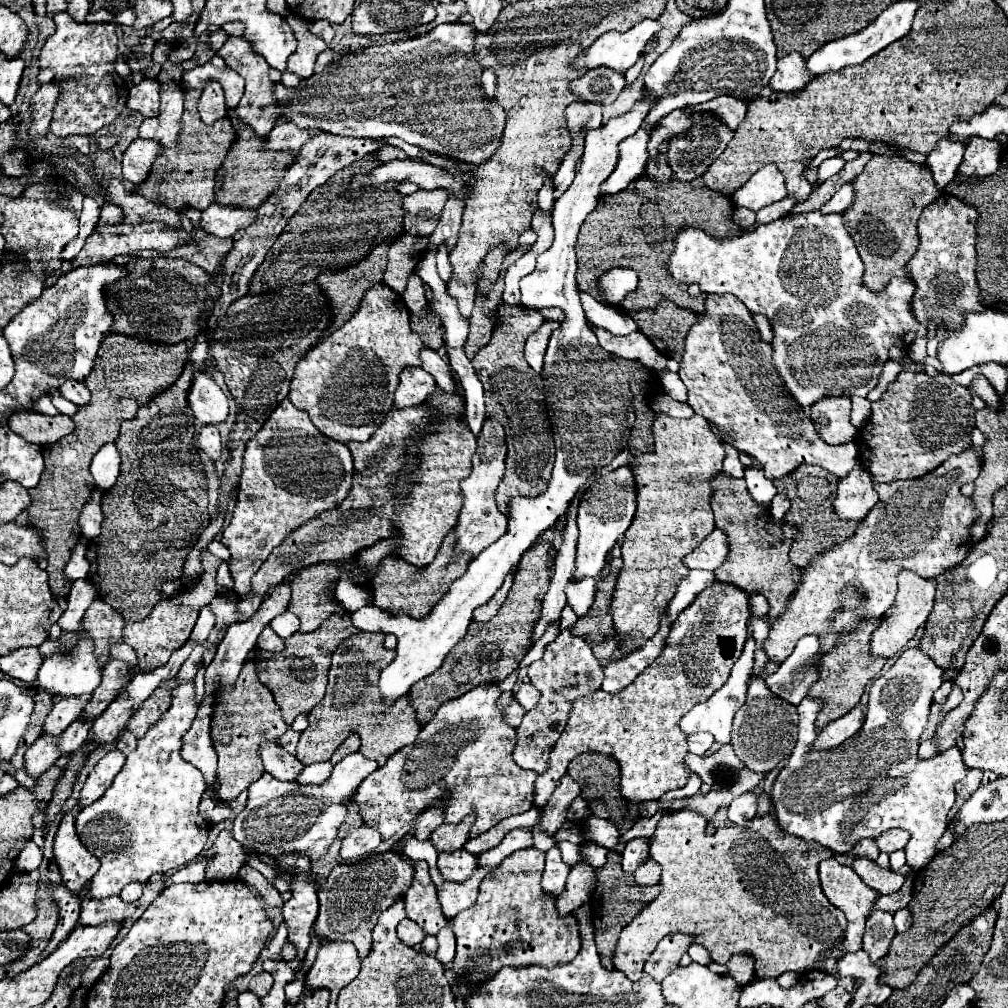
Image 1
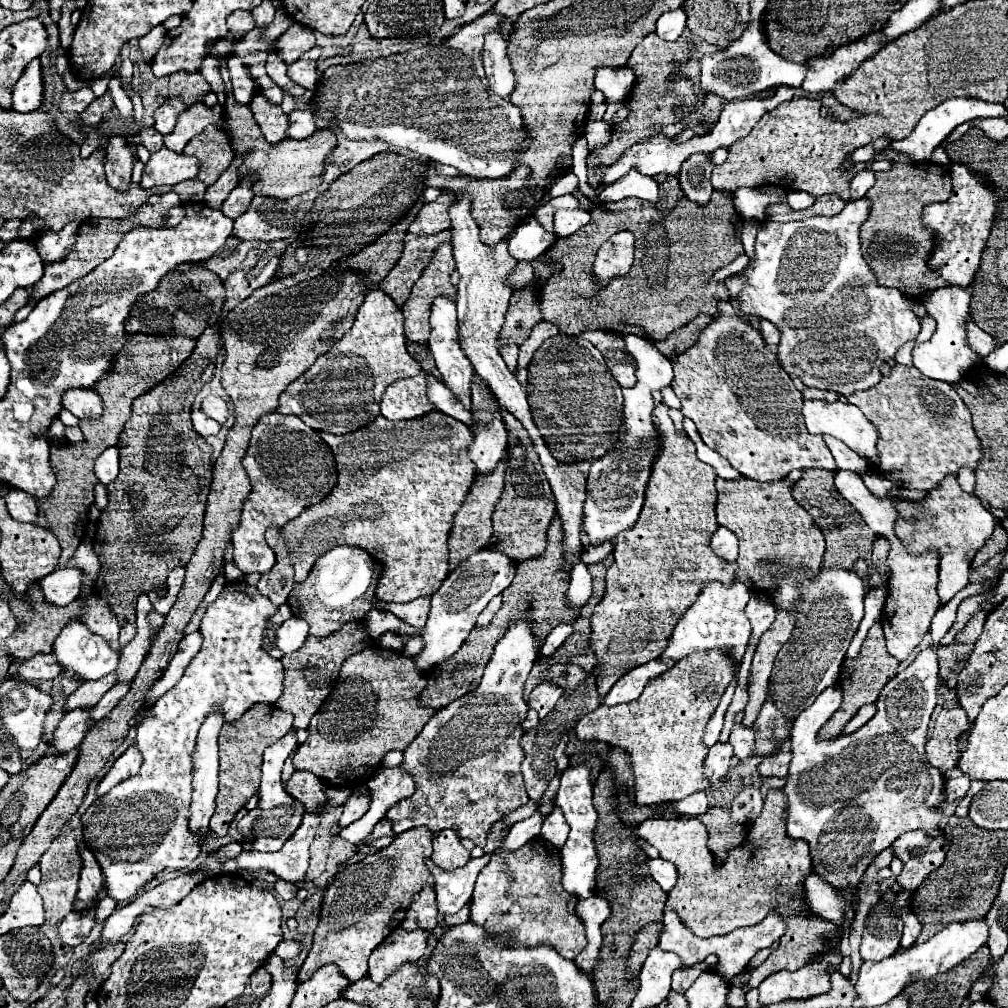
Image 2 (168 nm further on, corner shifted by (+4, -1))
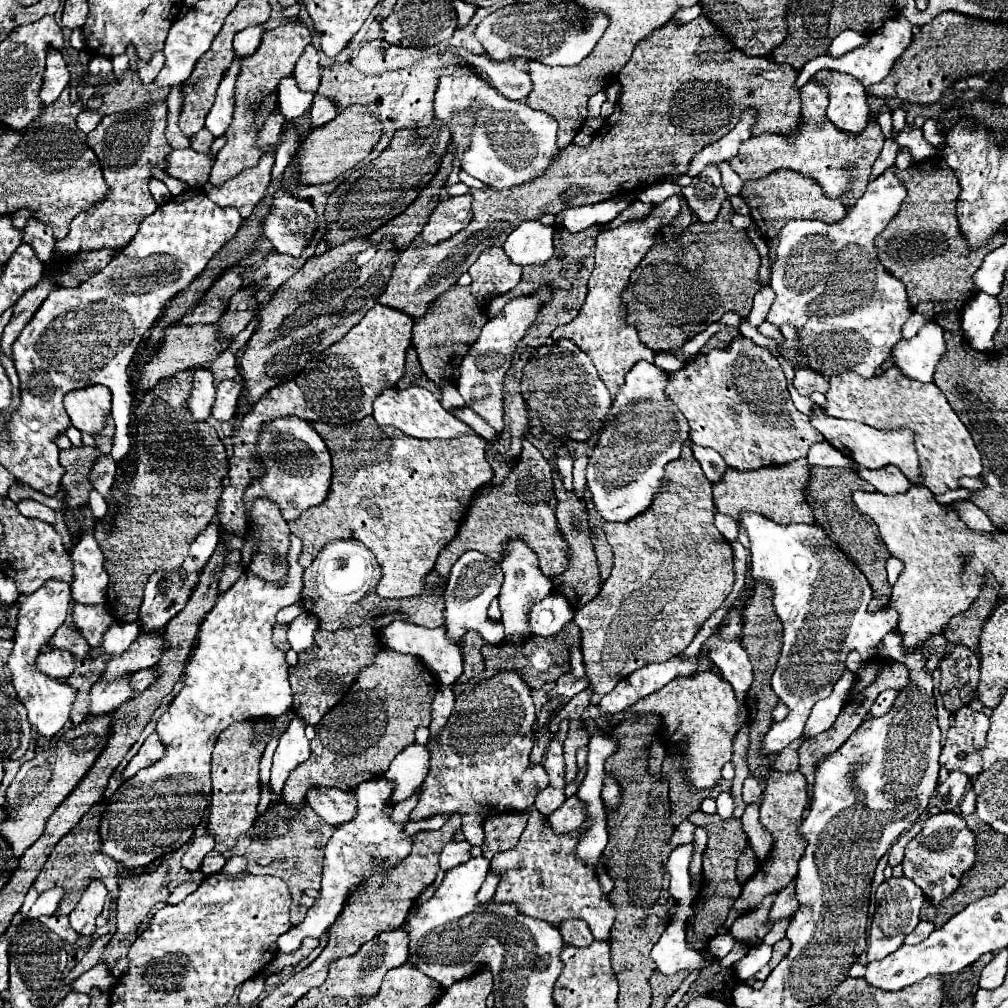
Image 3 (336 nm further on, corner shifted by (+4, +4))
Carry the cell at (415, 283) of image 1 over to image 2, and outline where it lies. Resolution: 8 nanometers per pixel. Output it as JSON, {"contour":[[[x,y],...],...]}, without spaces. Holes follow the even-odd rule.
{"contour":[[[449,242],[441,244],[435,250],[433,260],[429,262],[429,266],[425,268],[423,276],[419,278],[419,282],[415,282],[413,290],[411,290],[411,298],[407,300],[407,306],[403,306],[403,316],[405,316],[405,336],[415,342],[415,344],[427,344],[429,332],[431,332],[431,324],[429,324],[429,314],[431,314],[431,302],[443,294],[451,300],[455,300],[455,286],[451,284],[451,272],[455,270],[455,260],[453,260],[453,248]]]}

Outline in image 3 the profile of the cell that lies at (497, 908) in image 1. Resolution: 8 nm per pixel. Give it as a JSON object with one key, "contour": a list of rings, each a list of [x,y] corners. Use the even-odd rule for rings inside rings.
{"contour":[[[529,807],[527,811],[531,815],[529,815],[527,827],[525,827],[519,843],[509,851],[495,853],[495,857],[491,859],[491,873],[501,877],[491,901],[493,903],[515,903],[519,913],[547,921],[549,925],[563,925],[565,921],[571,921],[571,919],[583,919],[589,925],[595,939],[607,941],[609,929],[615,921],[613,903],[609,899],[603,901],[603,895],[599,893],[597,875],[591,873],[591,869],[587,869],[587,865],[579,865],[579,861],[575,861],[575,833],[579,833],[579,831],[573,831],[569,835],[555,835],[547,823],[547,817],[537,813],[533,807]]]}

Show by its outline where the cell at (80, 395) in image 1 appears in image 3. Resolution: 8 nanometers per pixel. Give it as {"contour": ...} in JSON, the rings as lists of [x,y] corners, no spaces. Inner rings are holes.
{"contour":[[[105,385],[75,389],[65,395],[65,409],[79,431],[95,435],[103,429],[111,411],[111,391]]]}

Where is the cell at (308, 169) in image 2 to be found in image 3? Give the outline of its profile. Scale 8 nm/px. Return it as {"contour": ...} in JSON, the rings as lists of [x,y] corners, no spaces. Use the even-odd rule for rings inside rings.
{"contour":[[[351,105],[343,109],[333,121],[323,127],[313,129],[305,141],[301,141],[299,151],[295,155],[295,163],[299,165],[299,183],[303,185],[321,185],[337,179],[347,169],[355,167],[361,159],[369,155],[381,135],[381,123],[367,109],[359,105]]]}

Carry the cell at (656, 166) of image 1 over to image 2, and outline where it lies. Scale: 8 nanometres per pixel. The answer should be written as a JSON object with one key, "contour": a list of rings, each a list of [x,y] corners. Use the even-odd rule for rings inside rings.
{"contour":[[[669,176],[667,182],[659,184],[659,202],[655,204],[655,208],[661,212],[671,212],[681,198],[683,190],[679,186],[679,180],[675,176]]]}

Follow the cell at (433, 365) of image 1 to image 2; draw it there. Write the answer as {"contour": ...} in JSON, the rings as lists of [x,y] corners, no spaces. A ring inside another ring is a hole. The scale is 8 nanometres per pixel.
{"contour":[[[427,376],[427,396],[429,400],[447,416],[467,424],[469,428],[473,426],[473,418],[471,412],[463,408],[463,404],[451,394],[451,390],[445,386],[445,382],[441,382],[435,376]]]}

